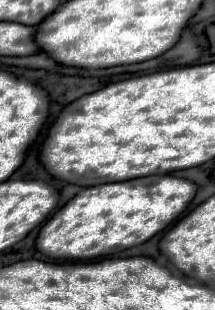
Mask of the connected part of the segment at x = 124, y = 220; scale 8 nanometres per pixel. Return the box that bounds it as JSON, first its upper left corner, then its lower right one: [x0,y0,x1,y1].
[37,174,197,260]

